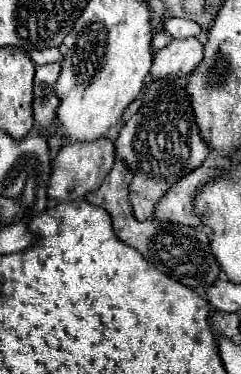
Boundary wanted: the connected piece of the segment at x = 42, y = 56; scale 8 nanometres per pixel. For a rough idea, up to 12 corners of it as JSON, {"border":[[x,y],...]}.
{"border":[[59,49],[31,51],[29,57],[37,65],[61,61]]}

